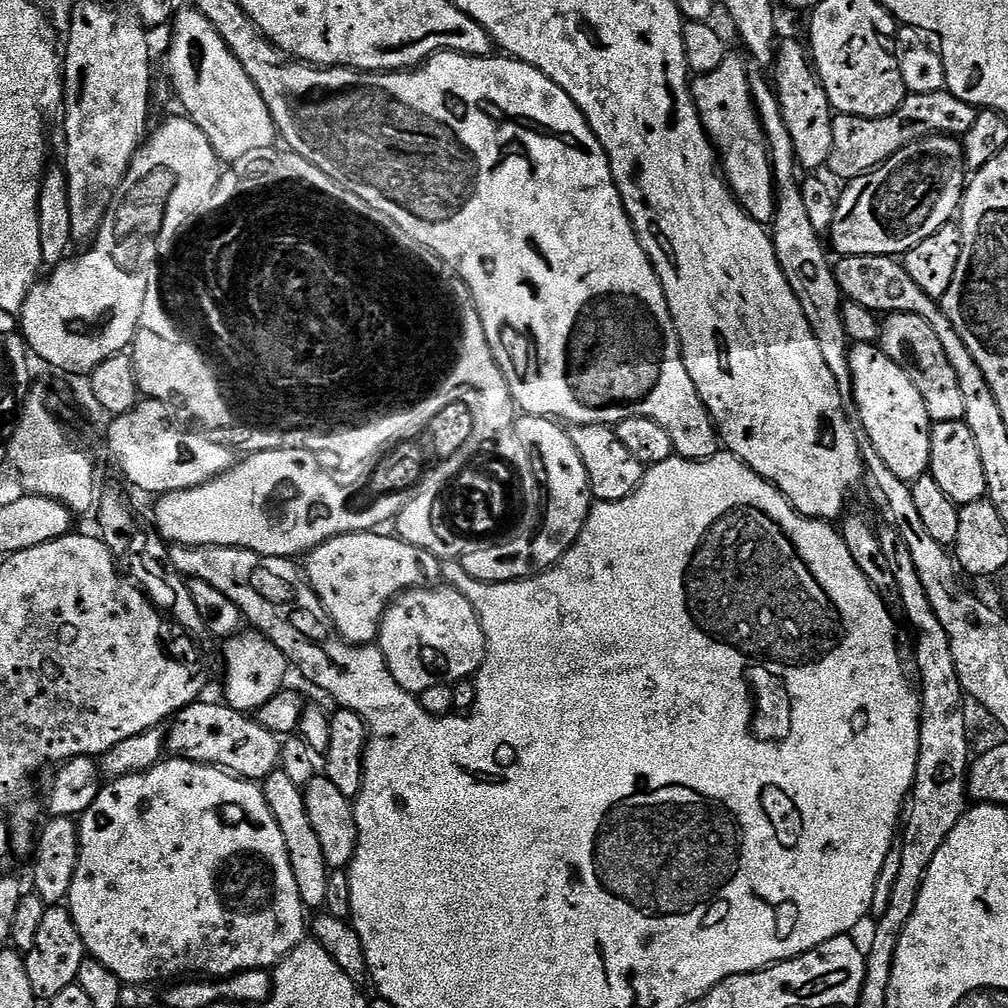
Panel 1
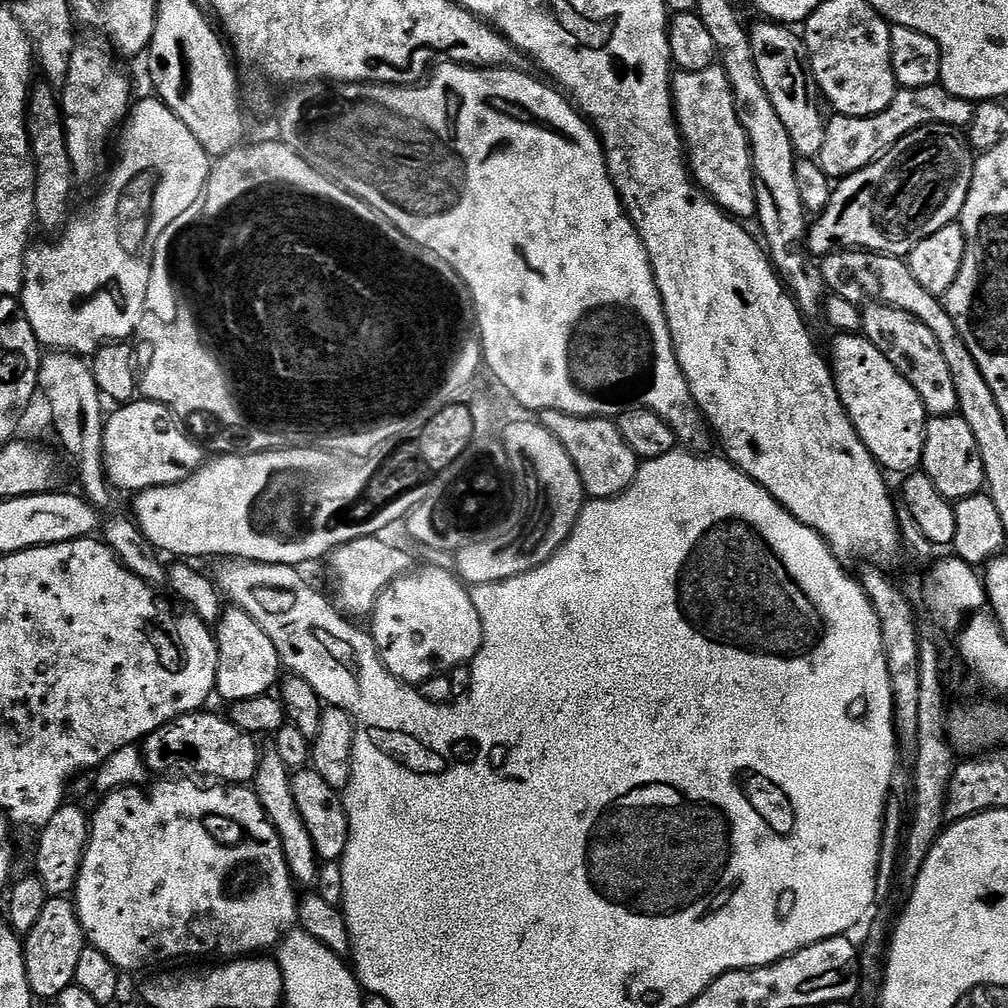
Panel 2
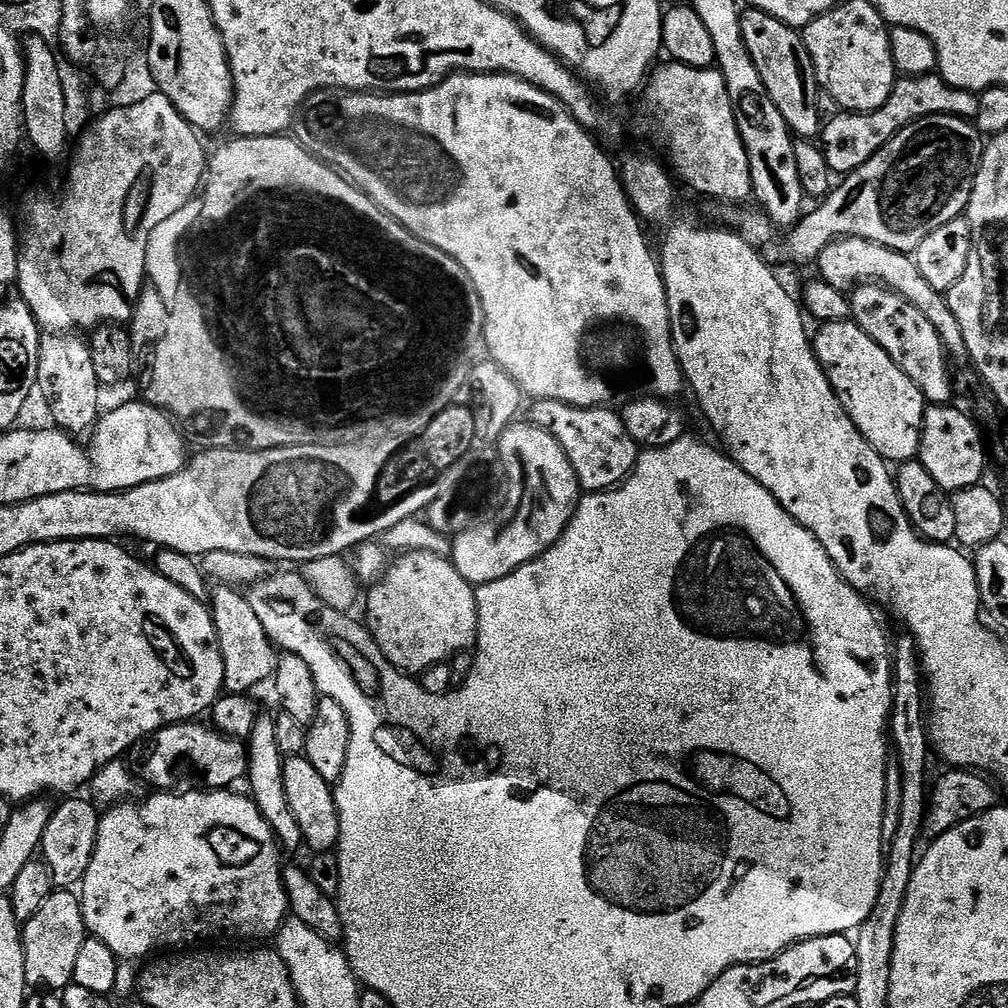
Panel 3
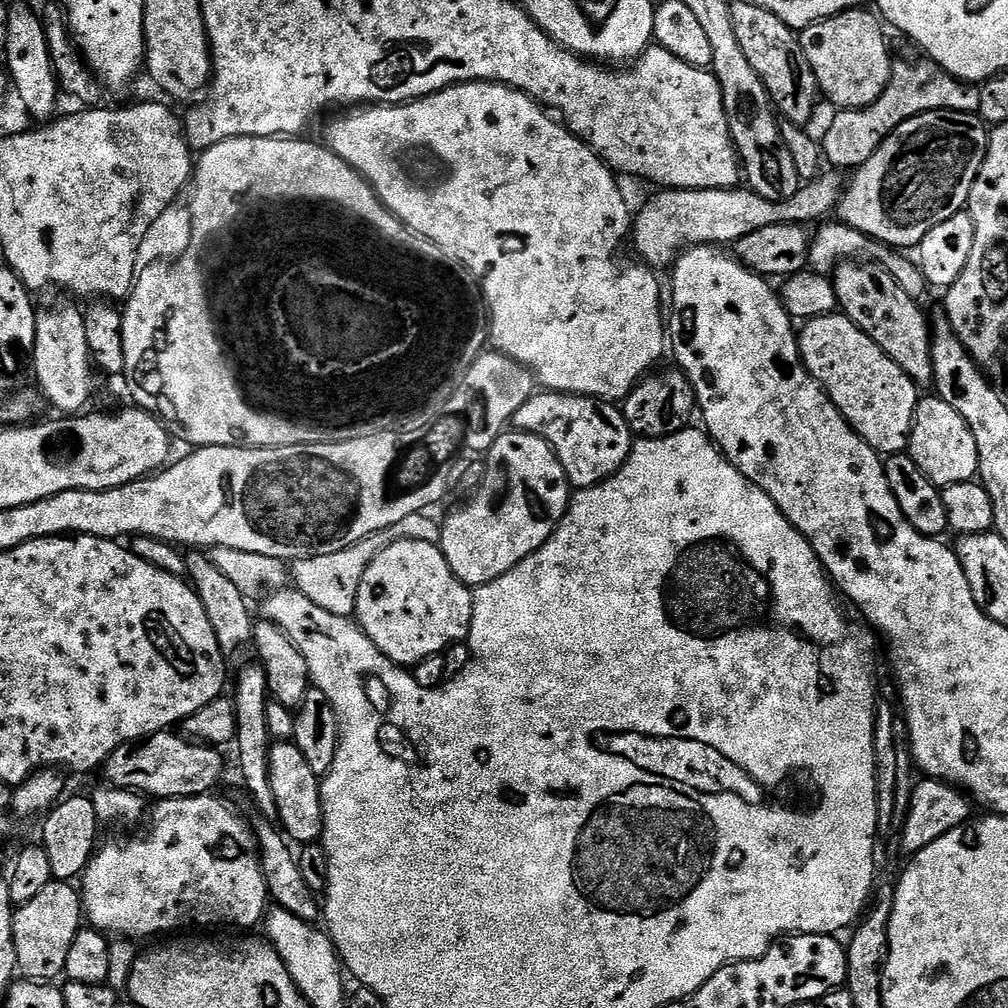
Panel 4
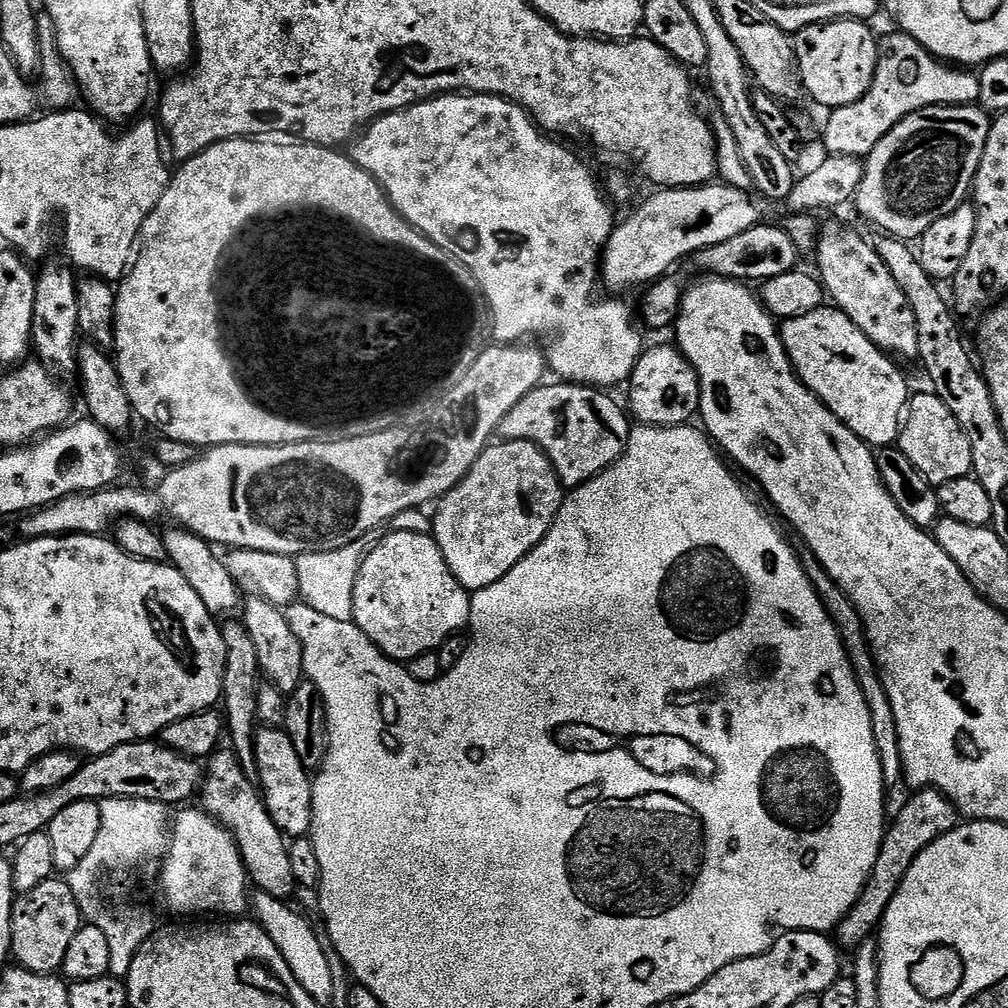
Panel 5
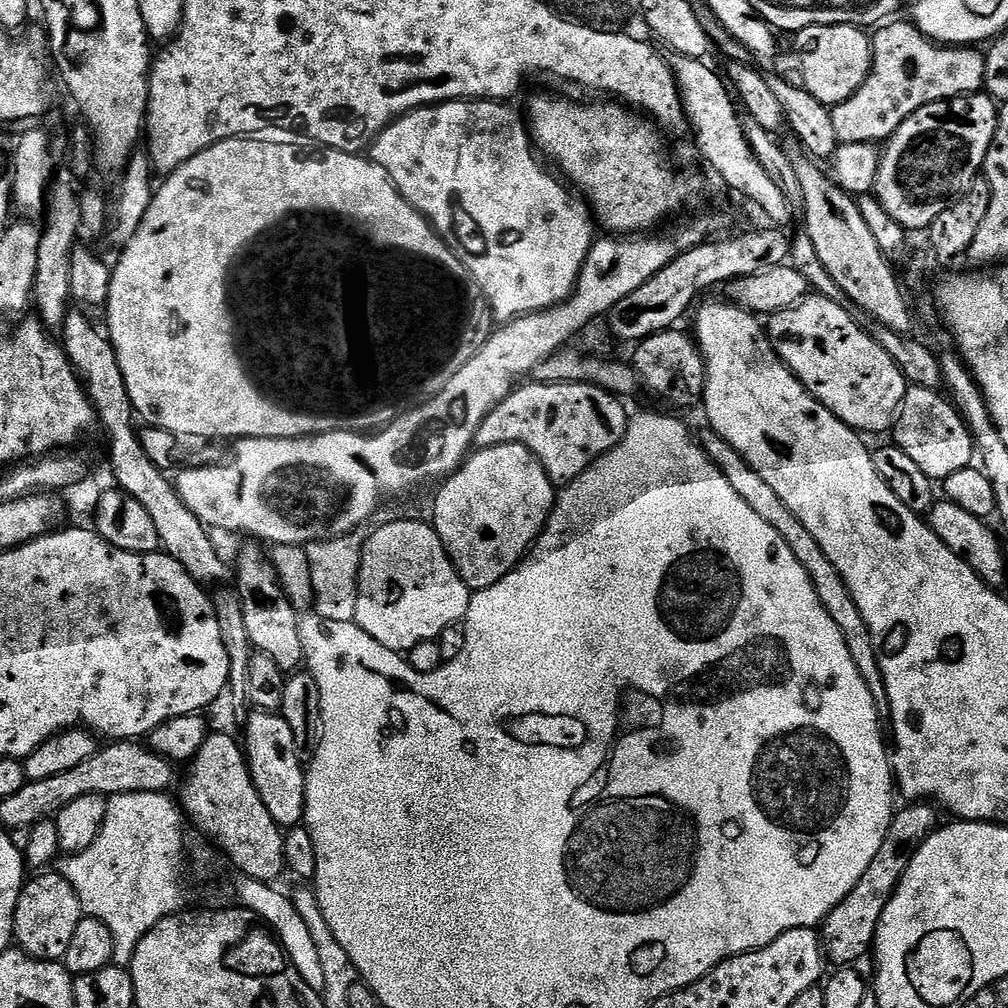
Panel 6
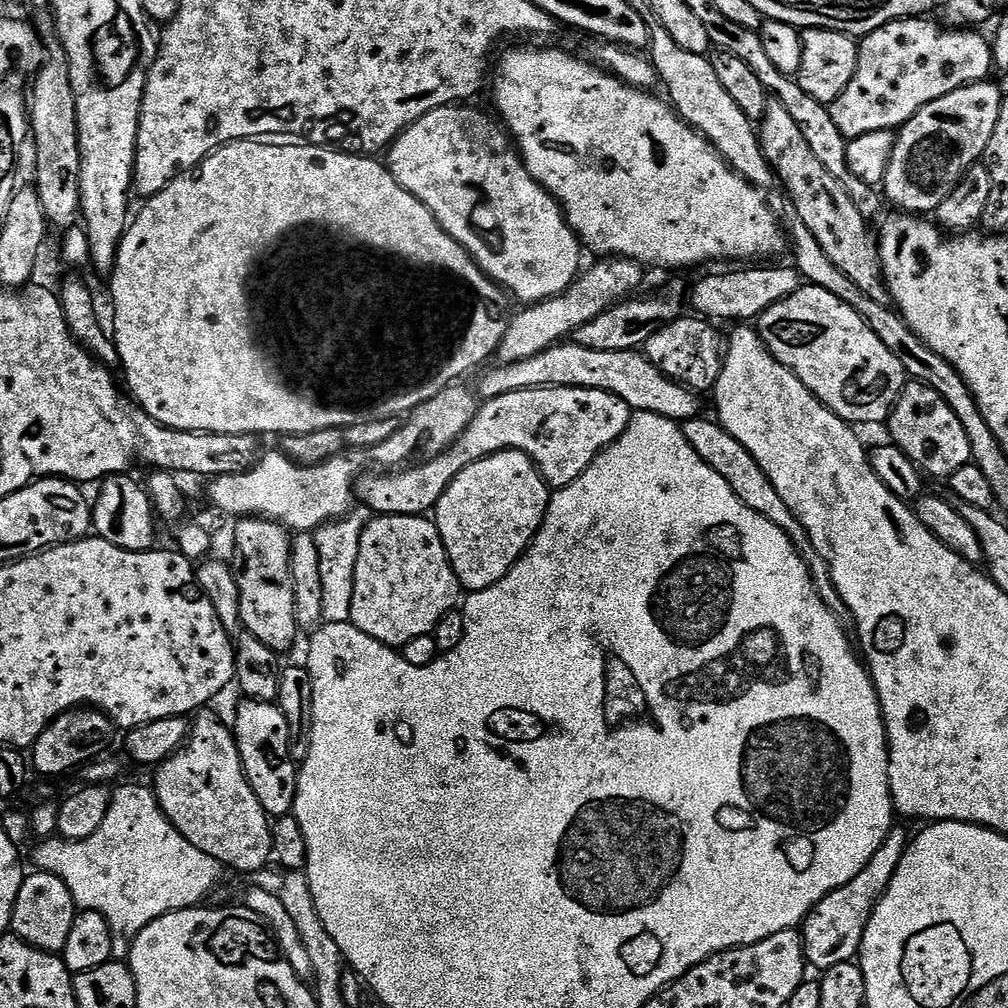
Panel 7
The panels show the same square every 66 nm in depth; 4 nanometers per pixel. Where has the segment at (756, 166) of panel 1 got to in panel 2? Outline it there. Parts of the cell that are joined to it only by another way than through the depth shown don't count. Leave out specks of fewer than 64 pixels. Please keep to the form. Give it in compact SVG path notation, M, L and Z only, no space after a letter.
M723 67L697 72L677 71L672 78L672 107L686 145L686 159L697 184L728 213L748 222L756 216L756 178L752 170L752 147L738 118L730 78Z

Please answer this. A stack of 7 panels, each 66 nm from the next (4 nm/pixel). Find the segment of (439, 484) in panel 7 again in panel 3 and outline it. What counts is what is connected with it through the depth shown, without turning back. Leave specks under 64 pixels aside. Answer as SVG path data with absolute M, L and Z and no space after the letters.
M537 400L531 405L531 423L550 434L566 450L585 493L606 492L623 484L636 467L638 446L626 434L620 412L610 408L579 408L557 400Z

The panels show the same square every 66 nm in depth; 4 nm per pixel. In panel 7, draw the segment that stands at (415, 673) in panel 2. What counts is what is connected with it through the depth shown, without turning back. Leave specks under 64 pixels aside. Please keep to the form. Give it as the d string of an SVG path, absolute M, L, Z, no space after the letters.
M376 516L365 526L357 565L354 566L351 623L358 630L390 648L399 649L410 642L410 638L433 635L441 618L457 607L460 595L462 589L446 554L446 546L431 519L424 516Z

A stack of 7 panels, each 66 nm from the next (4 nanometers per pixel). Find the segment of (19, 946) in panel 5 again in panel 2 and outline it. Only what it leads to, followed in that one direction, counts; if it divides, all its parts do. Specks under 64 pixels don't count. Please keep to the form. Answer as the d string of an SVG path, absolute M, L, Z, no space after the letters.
M52 896L46 906L42 906L42 914L34 928L23 937L24 961L26 974L32 987L33 997L51 1001L66 986L70 986L76 979L78 970L78 954L86 946L84 928L76 913L76 905L71 899L63 896Z

